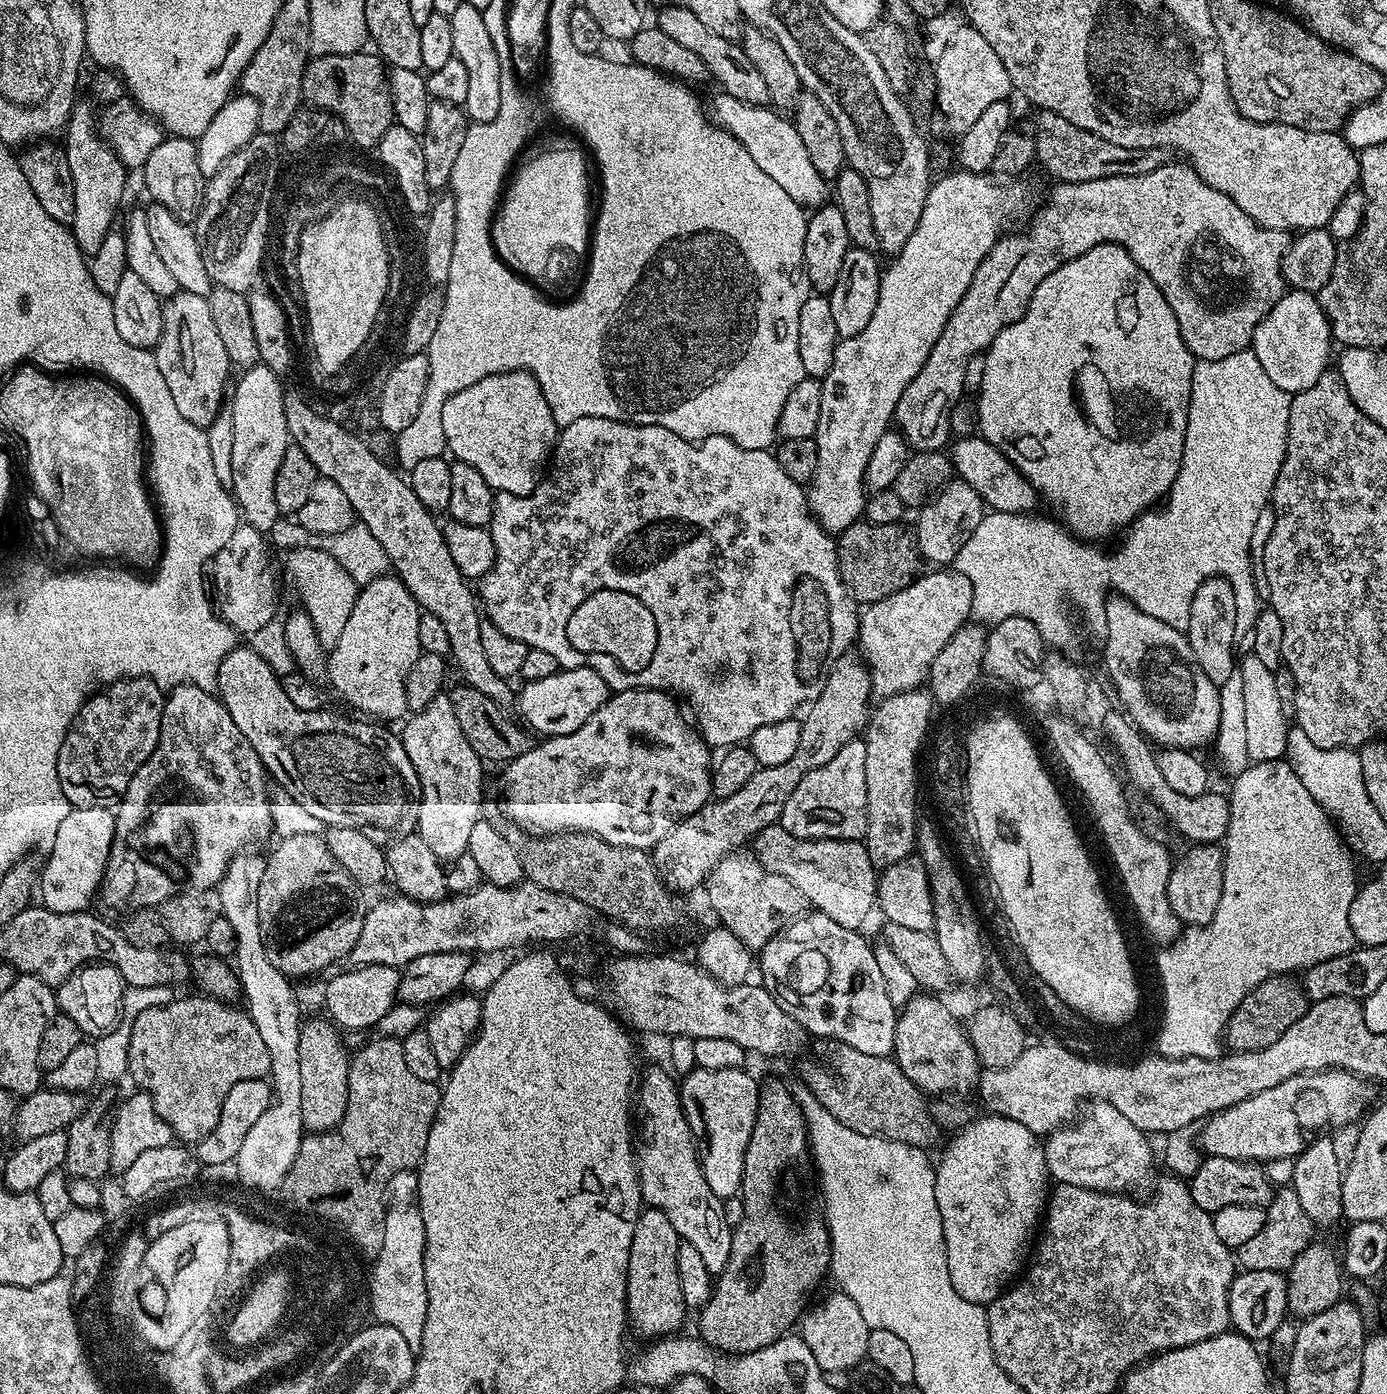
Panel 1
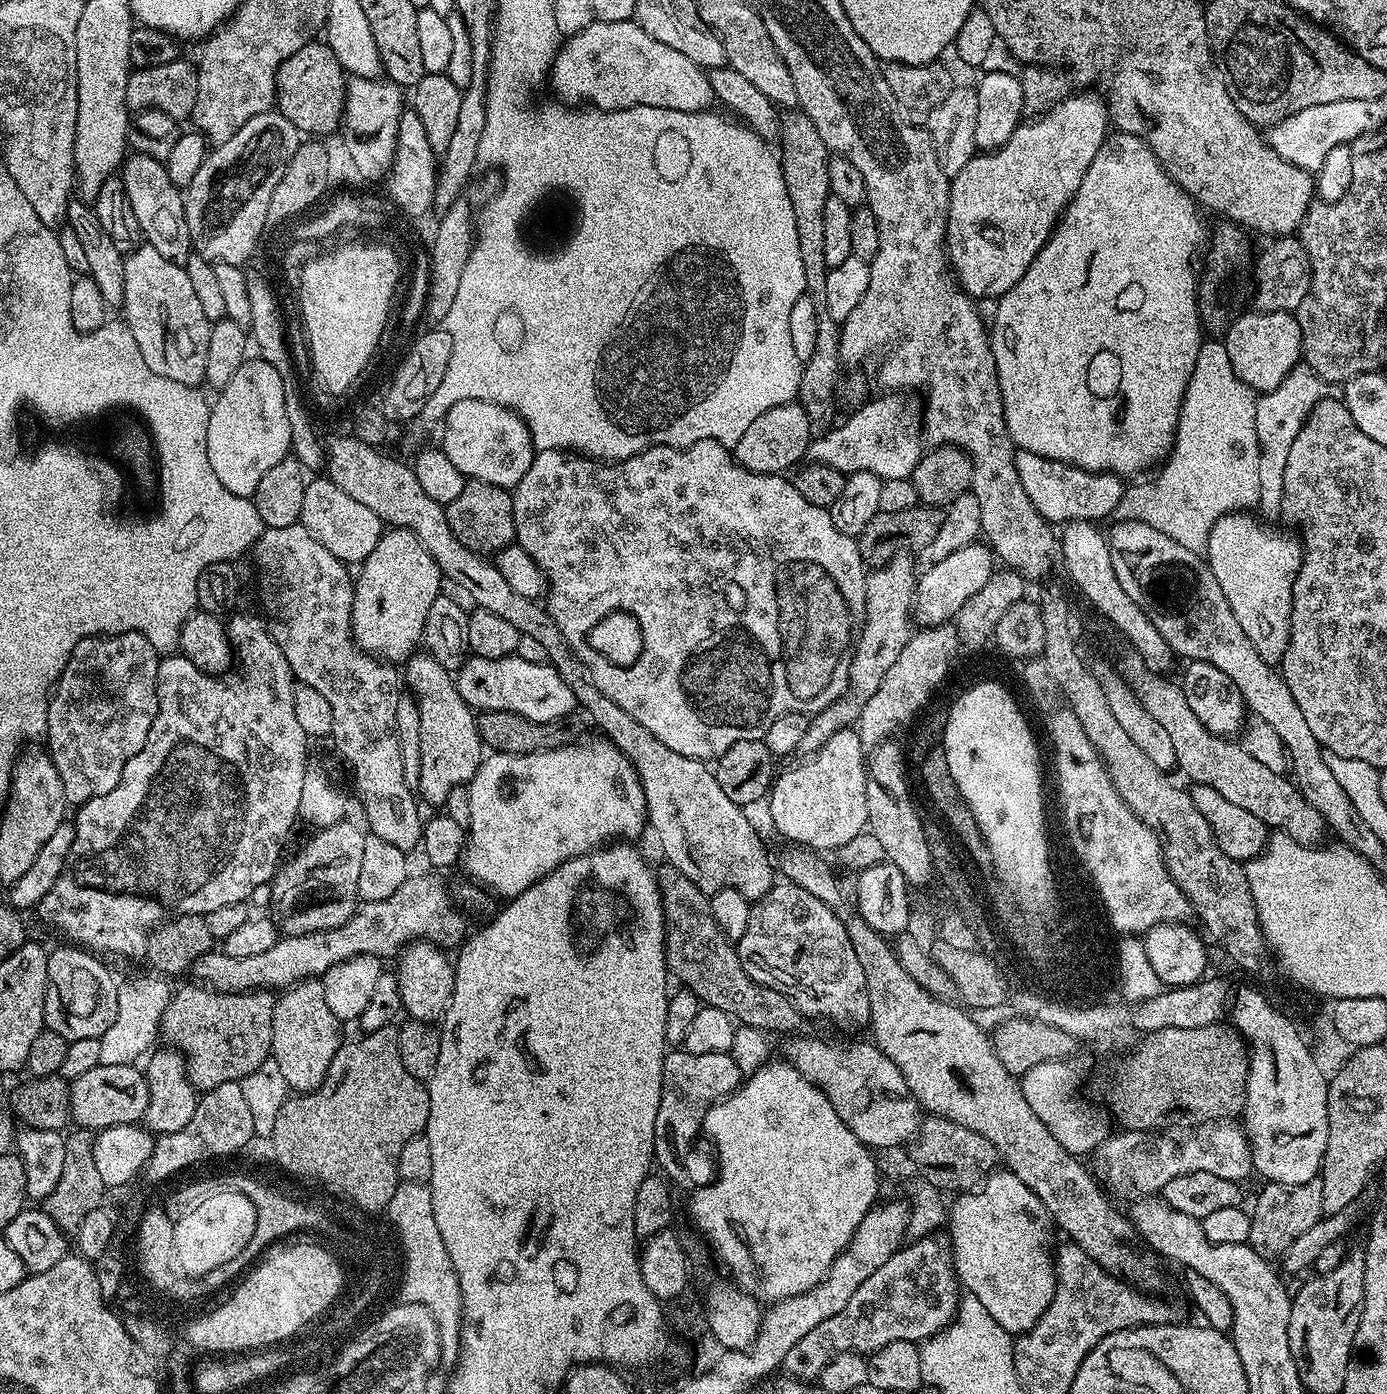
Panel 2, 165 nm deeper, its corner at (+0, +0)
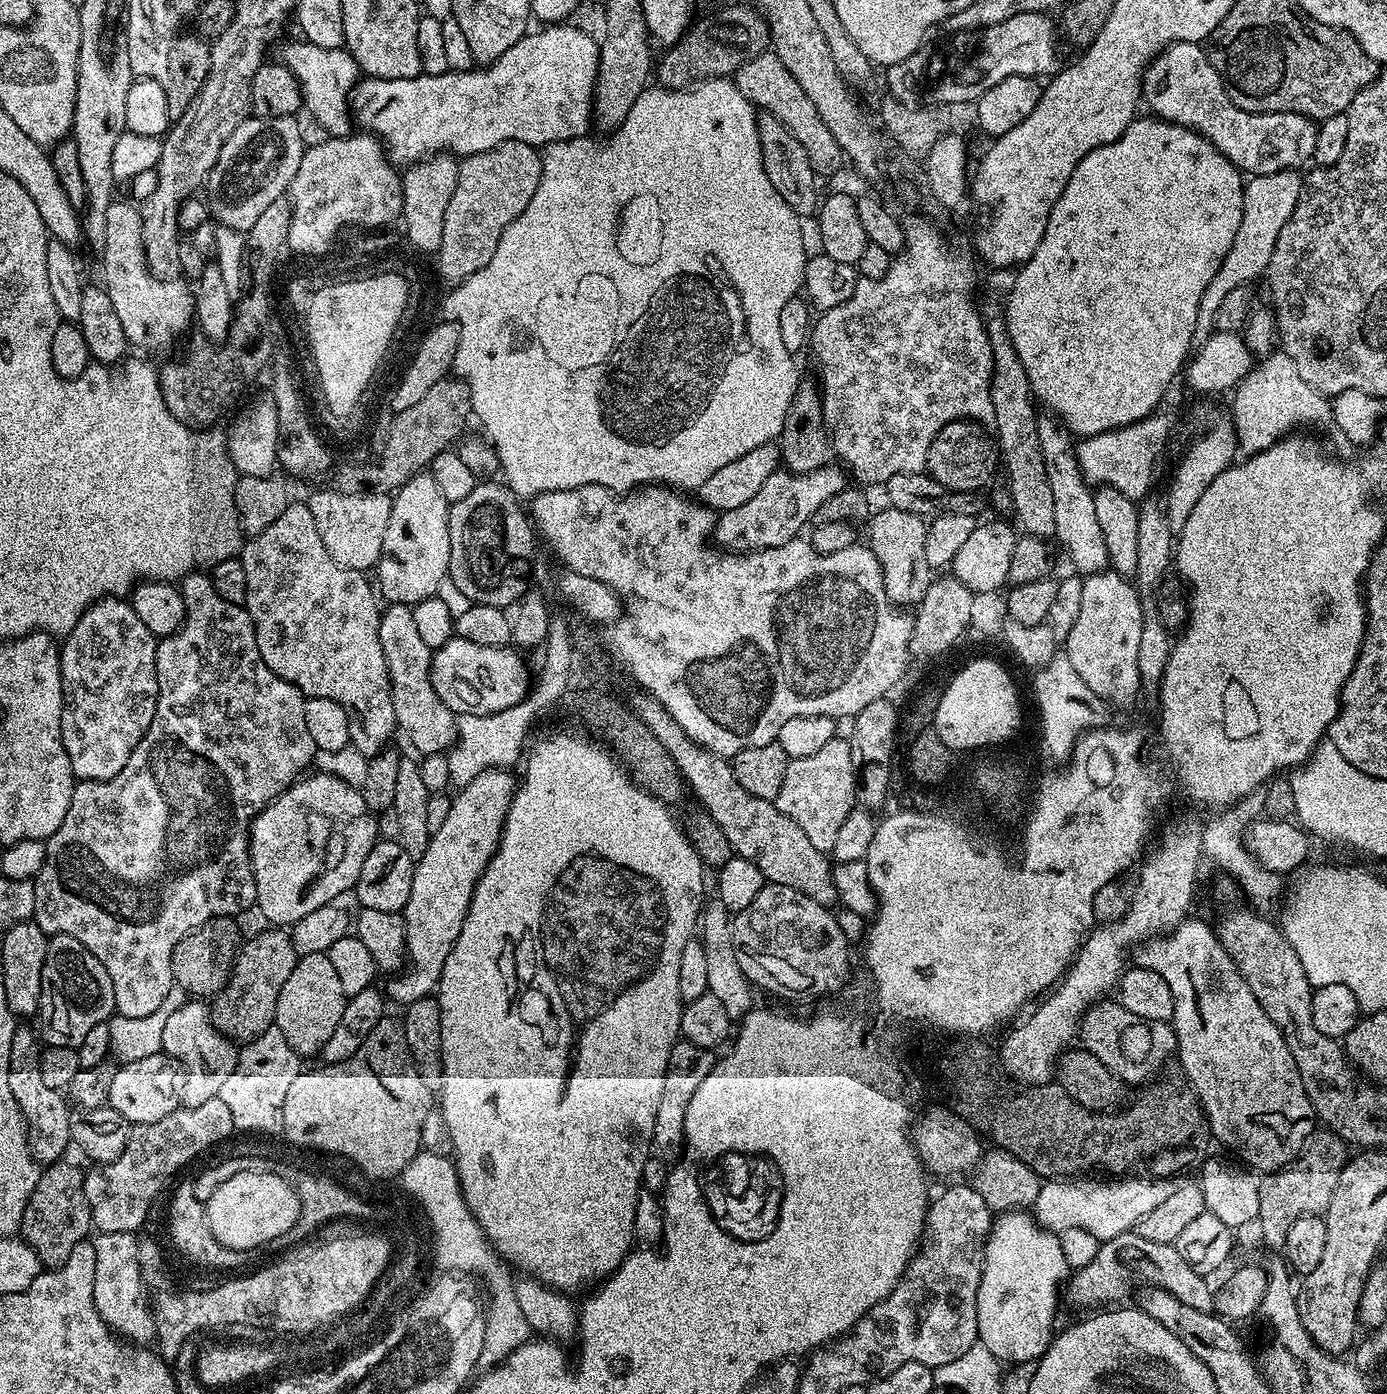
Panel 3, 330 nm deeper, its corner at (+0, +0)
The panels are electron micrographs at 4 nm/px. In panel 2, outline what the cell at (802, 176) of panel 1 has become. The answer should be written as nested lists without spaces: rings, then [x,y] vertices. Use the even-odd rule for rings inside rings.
[[[635,19],[622,22],[606,22],[596,20],[586,30],[567,37],[559,45],[555,60],[550,69],[550,84],[561,101],[576,106],[583,102],[602,112],[626,110],[634,106],[658,106],[666,110],[682,110],[683,112],[707,112],[714,104],[712,87],[708,81],[708,73],[699,64],[694,63],[686,54],[666,46],[666,42],[658,42],[658,38],[650,38],[646,30],[636,23]]]

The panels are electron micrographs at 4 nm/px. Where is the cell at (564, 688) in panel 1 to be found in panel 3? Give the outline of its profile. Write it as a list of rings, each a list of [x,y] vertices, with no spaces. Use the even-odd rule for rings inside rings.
[[[453,636],[446,646],[435,649],[432,685],[448,709],[457,714],[492,715],[524,700],[530,689],[528,668],[515,647],[479,646]]]

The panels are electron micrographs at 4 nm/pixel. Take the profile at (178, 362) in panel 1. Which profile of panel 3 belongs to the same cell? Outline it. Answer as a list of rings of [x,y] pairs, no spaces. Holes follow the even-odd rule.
[[[113,199],[108,209],[102,213],[104,220],[104,281],[110,302],[114,302],[114,314],[118,314],[118,322],[122,322],[122,330],[126,334],[129,345],[149,348],[152,352],[164,352],[172,344],[175,336],[180,336],[188,327],[193,327],[196,315],[196,298],[193,289],[180,278],[161,278],[153,276],[144,254],[144,218],[141,209],[127,199]]]

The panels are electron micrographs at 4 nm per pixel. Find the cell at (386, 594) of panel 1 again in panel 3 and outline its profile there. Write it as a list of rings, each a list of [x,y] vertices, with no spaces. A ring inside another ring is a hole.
[[[430,474],[411,477],[395,491],[382,554],[374,569],[379,595],[383,599],[385,596],[385,601],[411,606],[441,591],[440,583],[448,580],[450,566],[449,507],[442,490],[438,490],[438,482]]]

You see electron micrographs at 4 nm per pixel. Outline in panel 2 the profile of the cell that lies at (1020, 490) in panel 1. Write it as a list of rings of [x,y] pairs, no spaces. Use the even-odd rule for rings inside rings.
[[[1017,451],[1016,469],[1022,490],[1034,502],[1034,510],[1053,526],[1063,526],[1071,520],[1100,522],[1103,516],[1111,517],[1126,487],[1125,481],[1113,472],[1087,472],[1072,464],[1042,458],[1042,454]]]

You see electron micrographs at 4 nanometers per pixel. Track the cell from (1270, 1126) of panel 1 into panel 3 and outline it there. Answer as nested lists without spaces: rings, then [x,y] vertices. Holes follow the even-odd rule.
[[[1112,1178],[1109,1184],[1100,1184],[1092,1193],[1089,1194],[1086,1189],[1080,1188],[1077,1192],[1068,1193],[1066,1189],[1059,1188],[1059,1183],[1044,1182],[1041,1183],[1038,1190],[1038,1198],[1034,1205],[1034,1215],[1043,1228],[1057,1234],[1064,1234],[1067,1228],[1081,1228],[1084,1232],[1089,1232],[1096,1239],[1096,1242],[1113,1240],[1115,1236],[1120,1236],[1124,1232],[1130,1232],[1135,1229],[1138,1222],[1142,1222],[1142,1218],[1146,1218],[1146,1214],[1150,1214],[1150,1210],[1154,1210],[1154,1206],[1159,1206],[1169,1194],[1170,1184],[1164,1178]]]

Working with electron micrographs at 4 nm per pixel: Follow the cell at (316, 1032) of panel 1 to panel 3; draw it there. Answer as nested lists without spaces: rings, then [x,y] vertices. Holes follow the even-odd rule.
[[[326,952],[306,954],[297,959],[294,970],[290,970],[290,978],[282,986],[278,994],[276,1019],[274,1024],[286,1042],[300,1058],[323,1053],[326,1042],[330,1042],[330,1034],[342,1019],[342,1010],[346,997],[342,986],[338,982],[338,973]]]

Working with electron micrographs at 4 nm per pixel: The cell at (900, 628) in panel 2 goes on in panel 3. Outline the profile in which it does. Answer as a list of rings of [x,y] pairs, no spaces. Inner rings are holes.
[[[891,506],[871,517],[872,525],[868,528],[867,547],[872,549],[874,558],[882,566],[884,575],[884,589],[888,595],[888,602],[893,606],[920,605],[923,595],[933,582],[934,572],[926,562],[926,534],[928,524],[925,517],[915,516],[906,510],[898,510]]]

